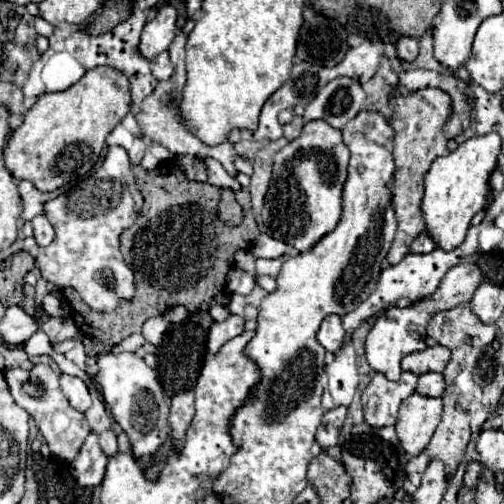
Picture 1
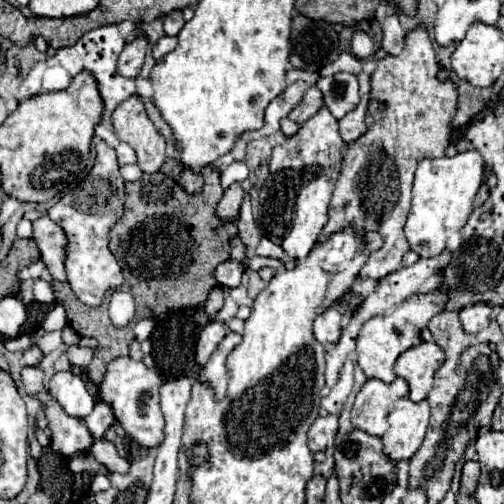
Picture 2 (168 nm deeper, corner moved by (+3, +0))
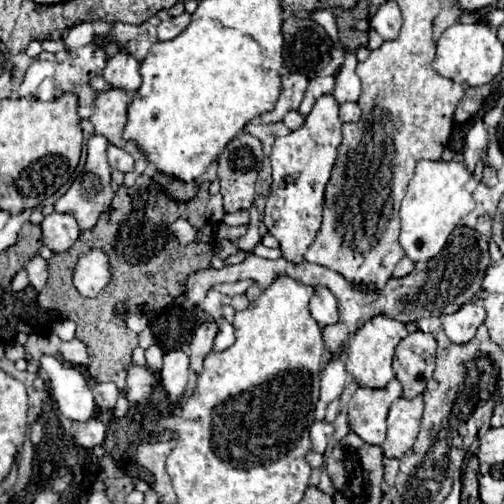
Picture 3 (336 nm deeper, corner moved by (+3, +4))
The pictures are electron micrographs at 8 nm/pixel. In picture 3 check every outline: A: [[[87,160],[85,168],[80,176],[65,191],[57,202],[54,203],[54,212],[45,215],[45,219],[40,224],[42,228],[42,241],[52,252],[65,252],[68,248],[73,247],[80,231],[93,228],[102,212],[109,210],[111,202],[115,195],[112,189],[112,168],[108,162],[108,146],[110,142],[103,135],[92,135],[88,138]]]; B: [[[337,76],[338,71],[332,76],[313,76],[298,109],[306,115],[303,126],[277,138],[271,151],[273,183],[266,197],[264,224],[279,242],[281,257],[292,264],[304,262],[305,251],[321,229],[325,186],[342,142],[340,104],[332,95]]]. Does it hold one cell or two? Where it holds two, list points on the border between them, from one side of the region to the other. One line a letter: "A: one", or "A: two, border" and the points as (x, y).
A: two, border (55, 211), (68, 213), (80, 230)
B: two, border (331, 95), (321, 95), (314, 102), (308, 115)

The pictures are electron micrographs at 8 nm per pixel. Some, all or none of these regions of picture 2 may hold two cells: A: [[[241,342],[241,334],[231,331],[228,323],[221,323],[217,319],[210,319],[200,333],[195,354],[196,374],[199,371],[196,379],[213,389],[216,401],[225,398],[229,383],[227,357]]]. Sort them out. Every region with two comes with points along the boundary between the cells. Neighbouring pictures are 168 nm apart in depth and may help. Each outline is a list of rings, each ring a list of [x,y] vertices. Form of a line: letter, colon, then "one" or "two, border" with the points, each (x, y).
A: two, border (232, 331), (216, 346), (204, 365), (197, 368)

